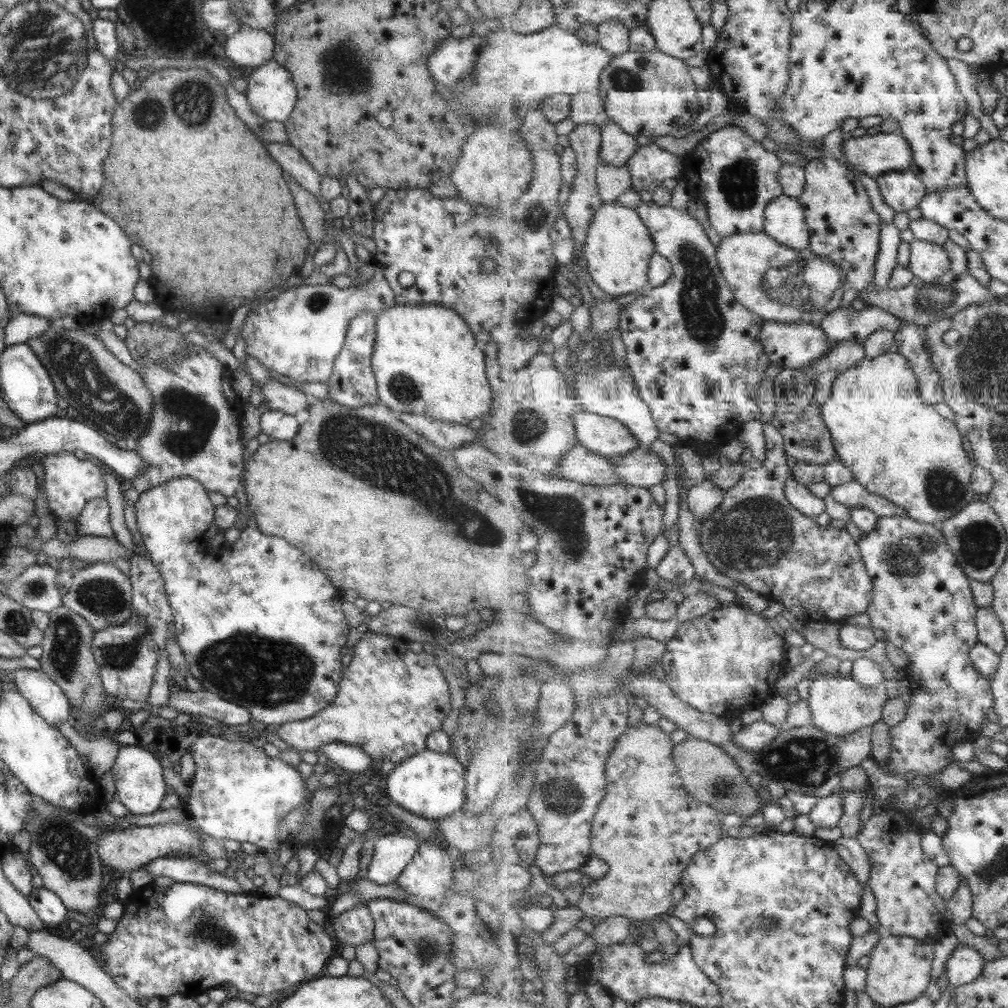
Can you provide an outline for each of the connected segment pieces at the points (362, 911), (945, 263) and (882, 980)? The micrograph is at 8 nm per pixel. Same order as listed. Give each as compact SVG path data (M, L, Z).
M362 903L334 917L332 927L335 938L342 946L356 947L373 938L374 922L369 909Z
M913 238L910 245L908 268L917 278L934 283L937 278L952 270L952 258L949 258L948 251L940 244Z
M886 934L870 954L865 991L880 1007L892 1007L916 1001L932 983L935 957L936 951L932 941Z

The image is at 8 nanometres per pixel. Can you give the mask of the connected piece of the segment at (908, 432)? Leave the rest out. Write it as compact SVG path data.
M898 350L895 352L888 352L871 359L869 356L865 357L857 366L850 369L845 369L840 372L831 386L832 393L827 401L822 404L822 417L825 424L829 427L829 432L832 434L833 446L840 461L850 468L859 481L869 492L883 496L892 500L895 504L902 506L911 518L917 519L922 523L937 524L941 521L955 516L967 506L973 498L975 498L975 491L972 487L972 474L976 464L968 449L965 437L958 429L956 423L947 418L943 418L932 404L925 401L920 393L920 386L917 375L909 366L908 360L905 355L901 354Z

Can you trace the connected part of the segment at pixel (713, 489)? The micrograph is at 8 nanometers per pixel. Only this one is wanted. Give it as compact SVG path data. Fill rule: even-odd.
M709 479L688 490L686 502L688 502L688 508L694 515L695 526L708 519L709 515L722 505L725 493L726 490Z

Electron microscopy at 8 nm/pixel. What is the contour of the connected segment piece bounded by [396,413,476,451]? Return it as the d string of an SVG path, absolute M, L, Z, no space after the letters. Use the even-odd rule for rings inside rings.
M398 413L398 419L428 440L431 444L452 451L454 448L476 442L476 432L467 425L437 420L417 413Z

